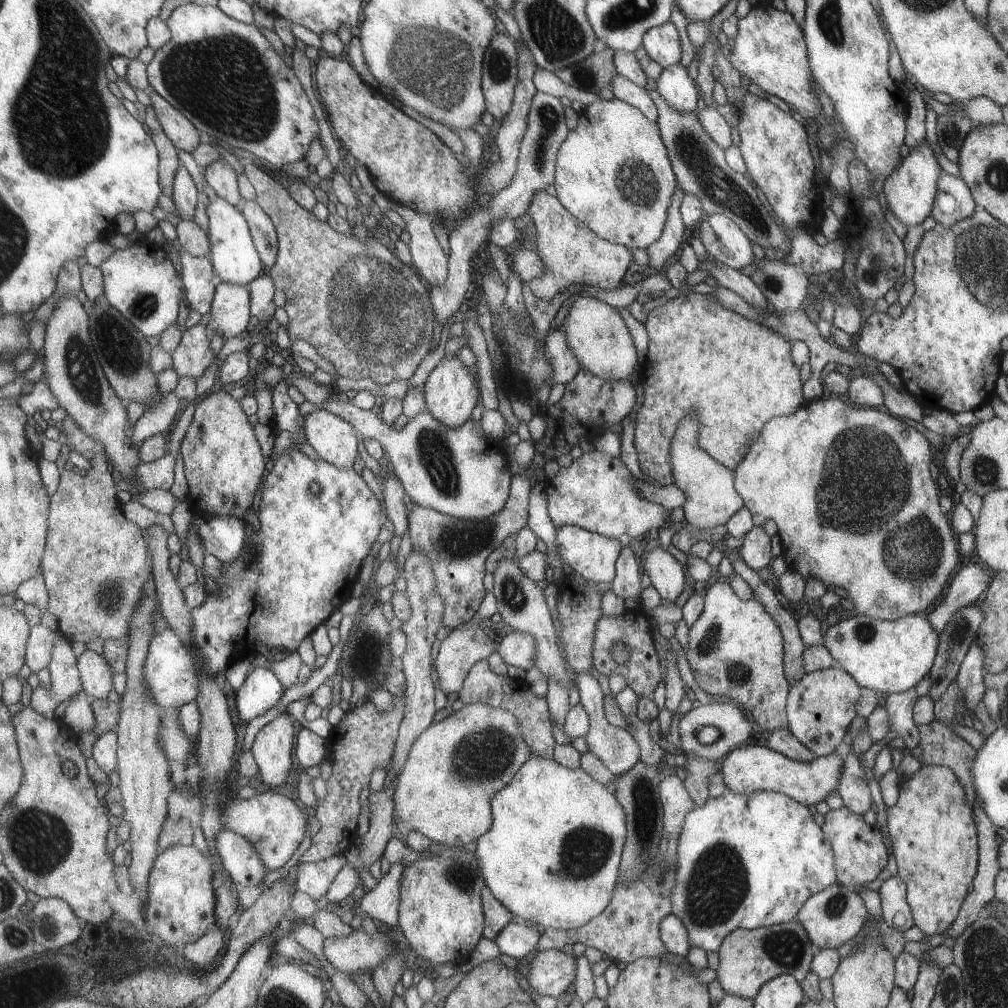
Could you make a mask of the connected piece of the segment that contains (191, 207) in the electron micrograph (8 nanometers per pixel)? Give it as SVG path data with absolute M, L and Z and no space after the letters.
M180 166L172 199L179 220L192 221L195 218L195 208L199 204L197 198L199 198L199 190L191 172L185 166Z

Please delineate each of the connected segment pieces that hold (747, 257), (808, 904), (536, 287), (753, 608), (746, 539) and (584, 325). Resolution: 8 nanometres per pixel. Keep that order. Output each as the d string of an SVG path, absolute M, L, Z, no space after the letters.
M707 215L698 225L698 239L715 262L738 271L745 271L753 262L750 240L729 218Z
M833 883L812 894L804 902L803 908L797 912L795 918L808 932L808 937L813 944L821 949L837 949L860 932L868 916L865 904L858 893L845 885Z
M544 189L533 194L528 211L536 230L534 251L543 263L542 275L533 278L529 286L533 296L539 298L542 305L546 305L558 291L571 284L589 285L603 290L619 286L627 265L632 261L627 248L599 238Z
M716 582L705 592L699 618L688 627L686 660L697 684L711 696L724 696L751 712L755 722L770 732L788 725L787 696L791 684L784 674L784 639L772 616L755 598L737 600L734 590L725 583Z
M752 525L752 528L744 534L738 556L755 572L760 568L769 567L771 553L769 553L769 537L761 526Z
M589 296L578 297L564 316L561 327L564 328L570 351L581 367L605 382L631 378L631 370L635 366L635 348L631 334L615 308Z

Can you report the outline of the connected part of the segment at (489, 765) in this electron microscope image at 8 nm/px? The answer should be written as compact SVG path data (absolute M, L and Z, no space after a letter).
M487 703L464 705L455 714L432 724L415 741L402 773L398 776L394 808L400 836L406 840L411 831L419 831L442 846L455 847L478 841L492 829L492 800L500 790L511 784L517 772L532 755L516 714Z

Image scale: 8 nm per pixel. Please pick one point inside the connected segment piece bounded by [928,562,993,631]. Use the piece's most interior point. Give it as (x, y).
(969, 584)

